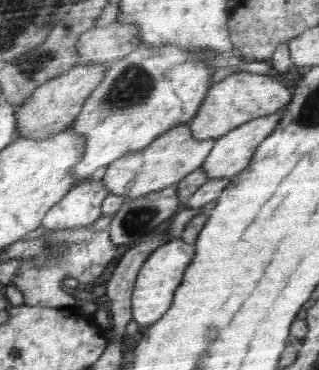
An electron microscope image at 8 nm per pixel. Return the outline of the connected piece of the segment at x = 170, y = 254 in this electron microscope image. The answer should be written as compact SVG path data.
M181 238L171 239L146 259L133 292L133 319L142 330L161 320L170 309L174 302L174 293L177 292L183 281L183 274L196 253L197 248L191 243L183 242Z

